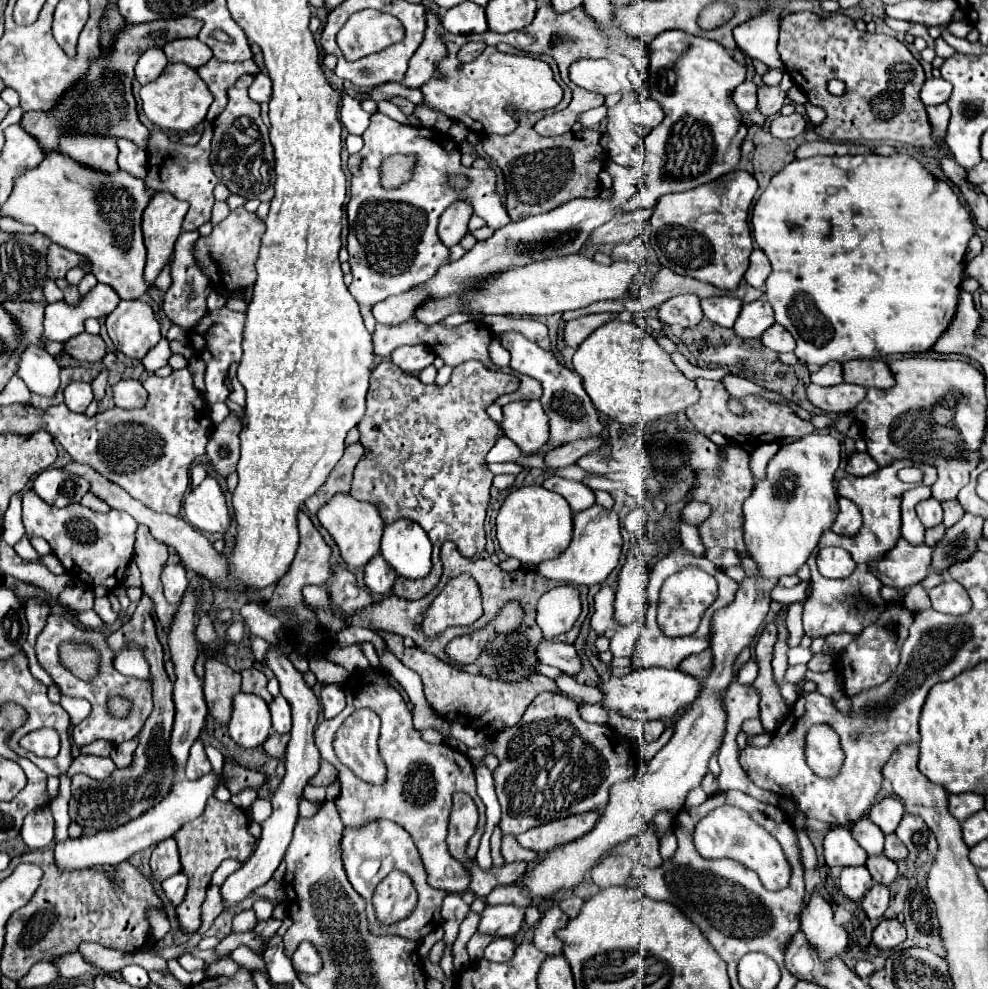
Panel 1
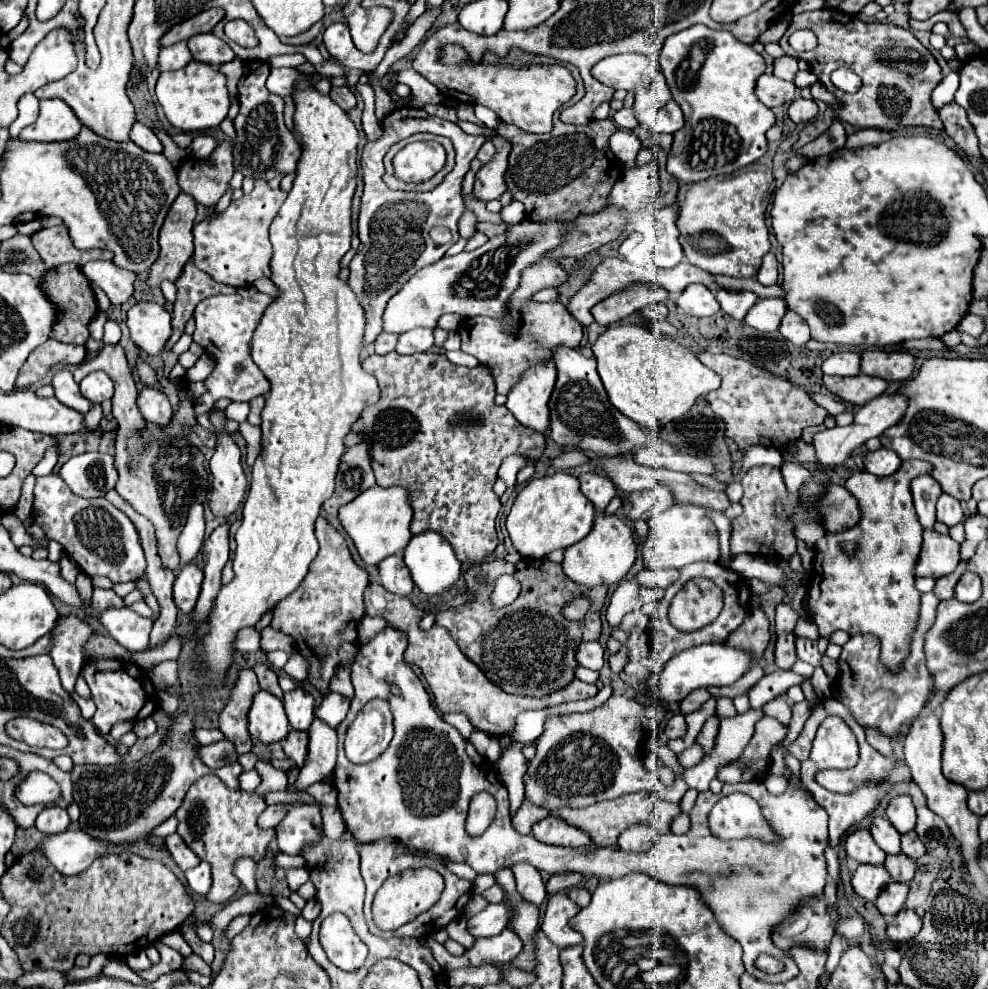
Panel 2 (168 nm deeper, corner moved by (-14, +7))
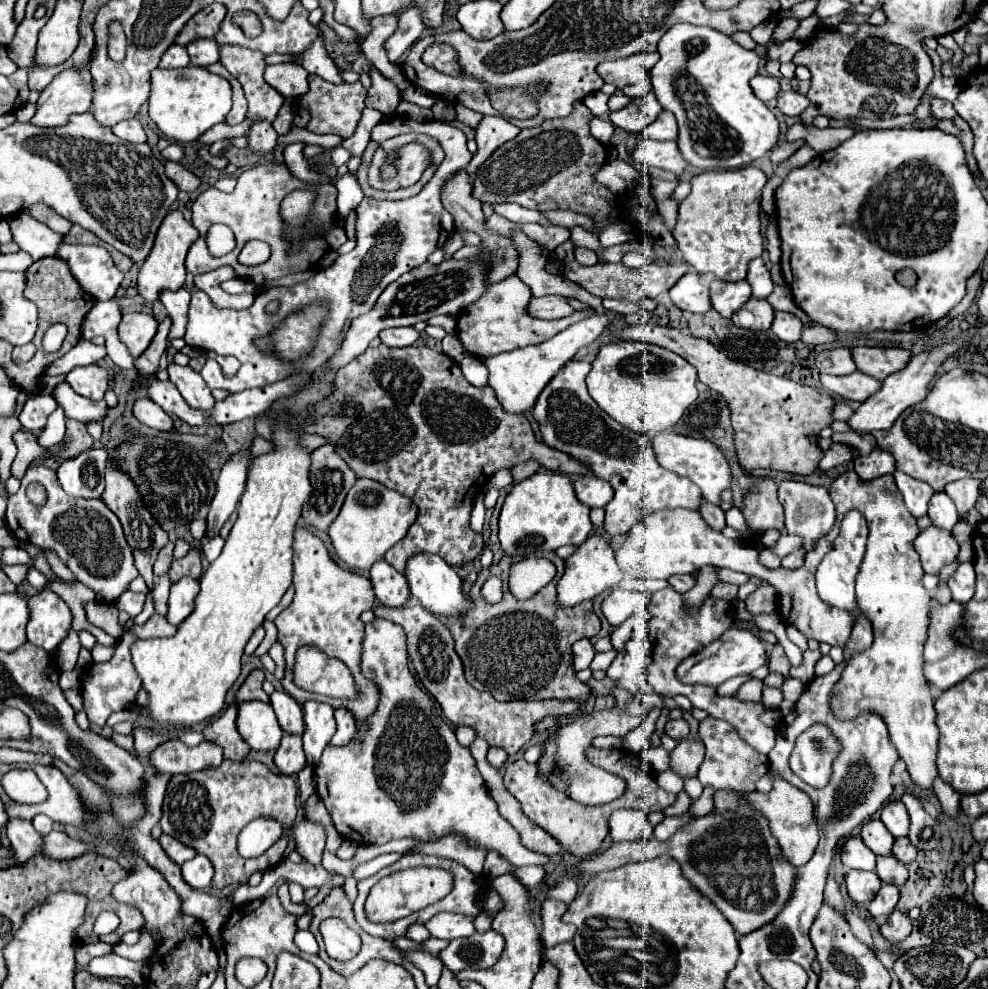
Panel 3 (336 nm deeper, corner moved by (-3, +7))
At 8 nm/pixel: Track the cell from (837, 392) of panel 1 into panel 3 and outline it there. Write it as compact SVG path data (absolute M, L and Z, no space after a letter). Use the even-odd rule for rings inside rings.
M853 372L849 376L821 376L823 388L827 388L831 394L847 398L847 400L857 400L863 402L871 394L875 394L881 388L881 382L863 374L863 372Z

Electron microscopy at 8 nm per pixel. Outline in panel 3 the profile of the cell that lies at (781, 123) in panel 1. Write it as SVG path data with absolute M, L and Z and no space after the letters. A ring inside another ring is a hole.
M781 92L777 98L777 108L785 114L785 116L799 116L805 108L809 106L809 100L805 96L801 96L799 92Z

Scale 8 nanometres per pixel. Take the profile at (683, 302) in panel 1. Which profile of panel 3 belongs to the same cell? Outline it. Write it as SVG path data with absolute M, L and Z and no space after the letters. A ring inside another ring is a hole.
M687 272L669 290L669 298L679 310L689 310L689 312L695 312L695 314L705 314L707 310L711 310L709 288L703 286L697 272Z

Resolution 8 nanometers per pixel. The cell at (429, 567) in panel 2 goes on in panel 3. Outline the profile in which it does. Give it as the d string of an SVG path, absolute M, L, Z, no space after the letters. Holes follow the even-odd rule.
M413 554L407 560L405 576L407 576L407 582L409 582L411 594L419 600L419 604L425 610L429 610L429 612L433 612L433 614L437 614L441 618L445 618L445 616L459 616L459 614L463 614L471 606L469 598L463 596L463 592L461 592L461 578L437 554Z

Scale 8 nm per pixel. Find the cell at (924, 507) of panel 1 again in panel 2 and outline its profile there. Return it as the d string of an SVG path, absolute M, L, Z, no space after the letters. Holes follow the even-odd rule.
M942 494L938 498L938 520L944 522L946 526L956 526L964 520L964 508L962 502L958 502L956 498L952 498L950 494Z

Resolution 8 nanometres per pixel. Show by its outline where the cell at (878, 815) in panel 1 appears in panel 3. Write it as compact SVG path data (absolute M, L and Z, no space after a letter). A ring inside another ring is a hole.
M895 800L895 802L889 802L883 806L881 810L881 822L887 826L887 830L899 838L899 836L907 836L907 830L909 830L909 816L907 816L907 810L903 806L901 800Z

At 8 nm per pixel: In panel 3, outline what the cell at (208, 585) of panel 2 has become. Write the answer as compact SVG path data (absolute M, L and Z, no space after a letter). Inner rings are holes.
M249 450L233 454L229 462L221 468L219 480L217 480L217 494L211 502L209 516L207 516L207 538L213 538L219 534L223 524L229 520L231 512L235 510L247 478L247 466L251 462Z

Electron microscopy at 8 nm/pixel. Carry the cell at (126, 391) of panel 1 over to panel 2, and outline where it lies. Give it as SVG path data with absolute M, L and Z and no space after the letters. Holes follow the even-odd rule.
M144 388L138 396L138 408L142 412L142 416L152 422L152 424L158 424L158 426L166 426L174 412L172 412L172 406L166 398L166 394L158 392L158 390L150 390L150 388Z

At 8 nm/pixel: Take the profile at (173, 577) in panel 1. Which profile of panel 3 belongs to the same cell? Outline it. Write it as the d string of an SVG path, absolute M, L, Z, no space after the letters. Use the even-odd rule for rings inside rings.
M179 578L177 582L171 584L171 592L169 592L169 612L167 612L167 620L171 624L181 624L193 610L193 598L199 592L199 580L193 578Z

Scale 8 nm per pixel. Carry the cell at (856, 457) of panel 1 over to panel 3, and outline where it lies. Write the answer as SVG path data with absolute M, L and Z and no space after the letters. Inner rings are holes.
M875 448L867 456L855 458L855 472L861 480L873 480L883 474L891 474L893 470L895 470L895 458L881 448Z

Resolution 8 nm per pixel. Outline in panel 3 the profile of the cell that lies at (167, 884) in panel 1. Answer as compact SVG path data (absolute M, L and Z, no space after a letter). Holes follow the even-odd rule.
M197 854L193 860L189 860L189 862L185 862L185 864L181 866L181 872L183 872L183 880L185 880L191 888L203 890L203 888L207 888L209 882L211 882L213 866L211 866L211 862L209 862L205 856Z

